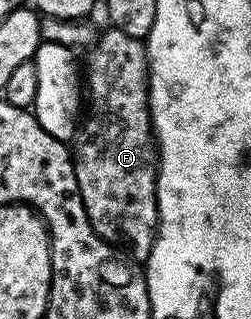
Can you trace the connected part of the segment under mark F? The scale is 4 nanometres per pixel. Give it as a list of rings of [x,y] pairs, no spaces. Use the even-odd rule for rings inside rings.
[[[108,29],[108,32],[101,34],[99,38],[92,43],[88,55],[88,71],[86,67],[86,99],[92,102],[92,108],[87,111],[82,119],[82,129],[77,130],[74,146],[71,148],[70,154],[72,162],[76,165],[76,180],[78,181],[78,189],[82,197],[82,205],[86,209],[88,219],[92,222],[92,227],[95,231],[103,233],[105,236],[113,237],[112,235],[121,235],[119,246],[133,260],[147,260],[148,254],[152,251],[152,246],[158,234],[160,225],[160,214],[158,213],[158,205],[156,204],[156,176],[158,174],[158,148],[154,138],[152,129],[152,115],[148,111],[148,49],[141,40],[130,37],[126,33],[115,29]]]

